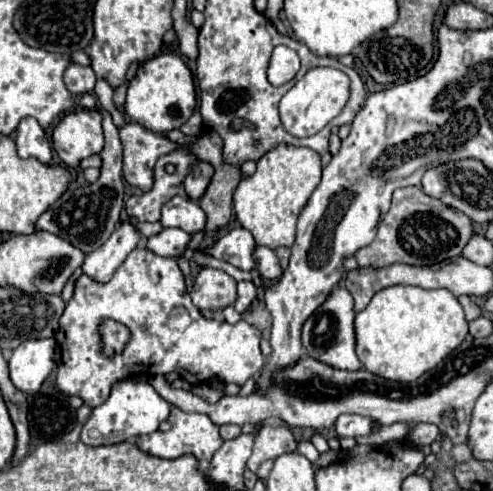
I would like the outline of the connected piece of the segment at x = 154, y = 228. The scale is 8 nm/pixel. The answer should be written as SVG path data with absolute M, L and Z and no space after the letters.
M144 222L144 224L136 224L136 228L138 228L142 238L150 238L150 236L154 236L154 234L158 234L162 230L162 224L160 222L152 222L152 224Z

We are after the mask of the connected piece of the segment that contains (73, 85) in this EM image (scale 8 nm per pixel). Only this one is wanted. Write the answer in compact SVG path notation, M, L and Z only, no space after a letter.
M74 64L64 72L64 84L72 94L86 94L94 90L96 84L96 76L92 68Z

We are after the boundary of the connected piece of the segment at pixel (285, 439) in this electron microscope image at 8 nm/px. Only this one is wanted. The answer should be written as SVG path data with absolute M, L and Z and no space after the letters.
M266 424L254 440L254 452L248 460L248 470L256 472L264 460L278 458L280 454L294 452L294 450L296 450L296 444L294 444L294 436L288 430L288 426Z

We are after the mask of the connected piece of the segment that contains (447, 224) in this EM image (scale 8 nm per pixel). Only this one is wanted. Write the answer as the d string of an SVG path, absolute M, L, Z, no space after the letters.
M412 194L404 196L406 198L394 198L388 214L378 224L378 234L374 242L354 254L358 264L368 268L386 268L392 264L434 266L448 258L462 256L464 246L474 234L472 220L446 204L422 204Z

